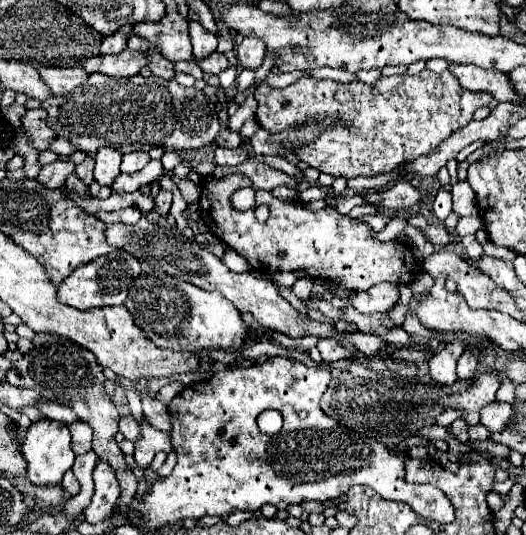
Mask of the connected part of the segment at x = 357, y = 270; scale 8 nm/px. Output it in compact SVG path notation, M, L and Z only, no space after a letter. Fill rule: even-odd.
M238 173L226 175L222 179L204 177L198 211L210 231L224 245L238 251L254 271L264 275L274 275L278 271L306 271L316 279L322 277L332 283L344 283L352 291L366 291L382 281L412 283L416 279L416 269L418 275L422 273L422 269L416 267L414 255L406 243L380 243L372 237L372 231L366 223L344 217L332 207L310 211L302 201L282 201L272 197L270 191L258 189L252 209L234 209L230 203L232 193L250 185L250 179ZM262 203L270 207L270 217L266 223L260 223L254 217L254 209Z

